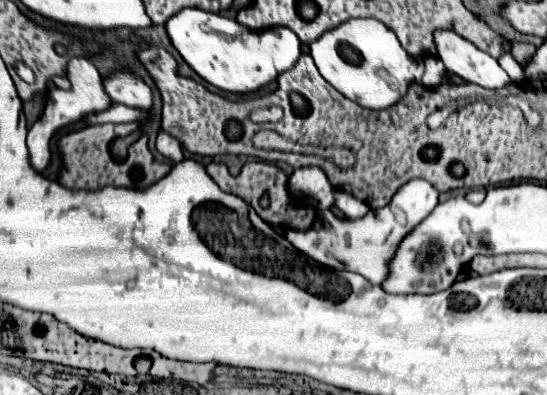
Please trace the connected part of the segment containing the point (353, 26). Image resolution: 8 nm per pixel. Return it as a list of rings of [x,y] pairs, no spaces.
[[[348,19],[342,25],[322,33],[316,41],[310,43],[310,55],[320,71],[320,75],[342,95],[346,95],[348,99],[356,101],[358,105],[366,107],[366,109],[386,109],[390,105],[394,105],[398,99],[402,99],[408,91],[408,87],[416,81],[420,83],[422,73],[420,69],[424,67],[420,61],[412,59],[400,45],[398,37],[394,35],[394,31],[390,31],[384,23],[376,21],[376,19]]]

